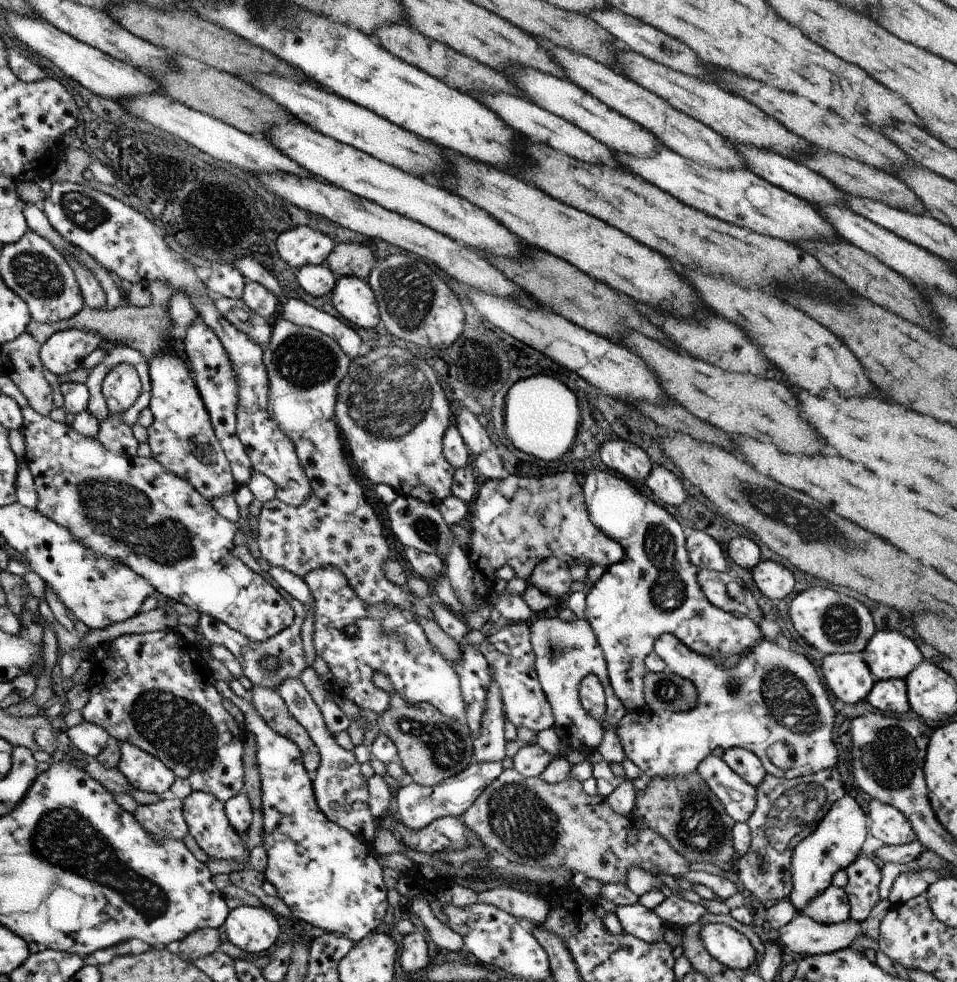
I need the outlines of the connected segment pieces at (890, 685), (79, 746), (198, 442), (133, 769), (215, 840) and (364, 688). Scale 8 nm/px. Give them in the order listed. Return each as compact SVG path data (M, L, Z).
M904 679L876 680L865 700L874 708L892 714L904 714L911 709Z
M88 721L68 728L64 735L64 739L74 748L93 757L97 757L104 750L110 737L104 728Z
M176 349L162 351L150 359L150 376L153 378L153 400L150 409L153 422L147 428L148 444L154 460L159 461L170 472L186 479L206 500L232 495L236 481L232 478L229 457L222 452L221 441L210 424L209 412L204 408L201 391L196 388L192 370L186 356L179 355Z
M127 742L121 743L121 760L116 767L135 789L158 795L170 789L178 777L158 757Z
M192 791L190 796L187 796L183 801L184 818L187 822L189 833L194 837L194 840L198 843L198 846L206 852L210 859L220 858L222 860L238 860L244 861L249 864L249 850L245 847L239 834L236 832L233 825L229 823L229 817L225 812L225 803L218 800L213 794L205 793L204 791Z
M330 565L309 572L303 579L309 586L315 604L313 643L317 654L326 661L333 674L332 683L336 693L346 696L362 710L370 709L379 715L382 711L388 710L392 702L392 694L376 687L372 682L374 673L382 672L390 678L394 694L402 695L412 704L433 704L443 715L465 720L465 704L459 688L458 675L438 649L428 641L424 630L414 620L415 614L399 609L396 605L366 604L350 586L345 574L339 568Z

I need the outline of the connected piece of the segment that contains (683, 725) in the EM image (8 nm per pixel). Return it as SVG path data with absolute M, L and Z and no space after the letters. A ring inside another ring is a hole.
M666 633L654 641L653 651L664 660L668 670L692 681L697 690L697 704L690 712L684 711L684 714L661 714L645 707L640 712L626 713L618 723L617 737L625 755L642 769L644 775L652 779L689 775L718 746L724 750L740 747L752 751L761 760L768 775L786 779L811 775L836 766L838 752L832 739L835 713L830 694L826 691L827 686L820 681L816 668L804 655L797 654L788 645L771 643L762 638L750 652L745 653L735 667L729 669L720 665L713 657L691 651L681 640ZM778 740L790 742L792 746L794 766L786 772L778 770L768 758L768 748Z

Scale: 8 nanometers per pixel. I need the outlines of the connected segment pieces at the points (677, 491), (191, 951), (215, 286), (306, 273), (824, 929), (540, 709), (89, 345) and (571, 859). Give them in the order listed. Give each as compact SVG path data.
M664 466L651 467L644 482L652 490L654 496L660 498L662 504L678 506L686 500L686 490L684 490L680 478Z
M212 927L201 928L179 940L179 954L195 961L215 953L220 946L220 932Z
M221 262L221 266L218 270L212 271L205 284L208 286L208 292L213 297L241 299L246 282L246 278L236 267Z
M325 263L319 265L304 265L299 269L298 282L300 286L312 296L326 296L334 290L338 276Z
M797 913L786 926L779 929L780 937L777 942L804 957L830 954L853 946L864 933L865 926L852 919L825 925Z
M529 622L510 624L498 632L488 629L479 649L495 674L494 679L498 681L505 717L516 728L526 726L538 734L541 730L552 727L555 718L537 677L530 625Z
M80 329L54 333L43 345L39 357L43 368L57 376L84 366L83 360L94 349L104 346L100 334Z
M503 769L482 794L462 814L460 820L482 841L488 851L498 852L516 864L537 865L540 868L560 868L564 866L571 872L580 871L587 877L608 883L626 883L630 867L638 865L650 871L655 877L656 868L675 877L692 871L706 871L724 876L719 867L712 863L691 863L685 856L677 853L671 844L655 830L648 828L640 819L632 815L615 813L605 796L596 793L587 795L583 783L568 778L550 784L540 777L523 777L516 769Z

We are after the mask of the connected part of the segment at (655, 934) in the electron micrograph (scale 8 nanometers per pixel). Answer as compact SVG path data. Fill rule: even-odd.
M640 903L617 905L615 913L624 931L649 943L662 939L668 926L652 909Z

